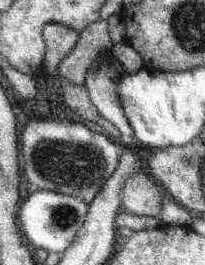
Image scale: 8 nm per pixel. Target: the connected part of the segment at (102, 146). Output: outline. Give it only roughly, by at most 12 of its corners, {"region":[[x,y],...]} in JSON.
{"region":[[70,121],[22,127],[32,188],[86,203],[122,144]]}

